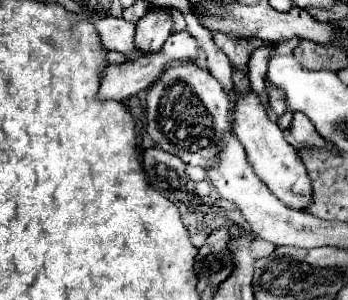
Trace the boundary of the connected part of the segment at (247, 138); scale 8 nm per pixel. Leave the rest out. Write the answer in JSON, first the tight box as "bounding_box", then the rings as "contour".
{"bounding_box":[231,89,311,209],"contour":[[[233,89],[233,123],[231,123],[231,127],[233,127],[235,137],[245,147],[247,159],[253,165],[257,177],[265,181],[265,185],[271,189],[271,193],[275,193],[275,197],[279,197],[291,209],[303,209],[311,201],[311,181],[305,173],[303,163],[297,157],[297,151],[285,141],[281,127],[267,117],[263,103],[259,101],[259,97],[253,91],[241,93],[241,91]]]}

